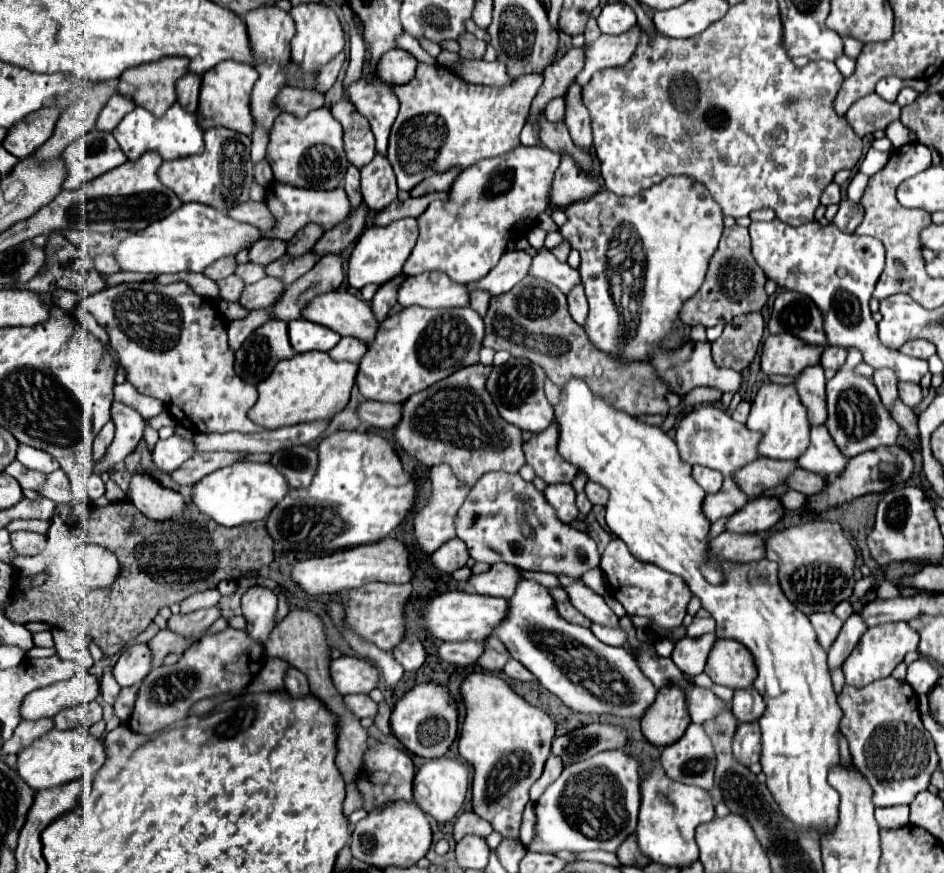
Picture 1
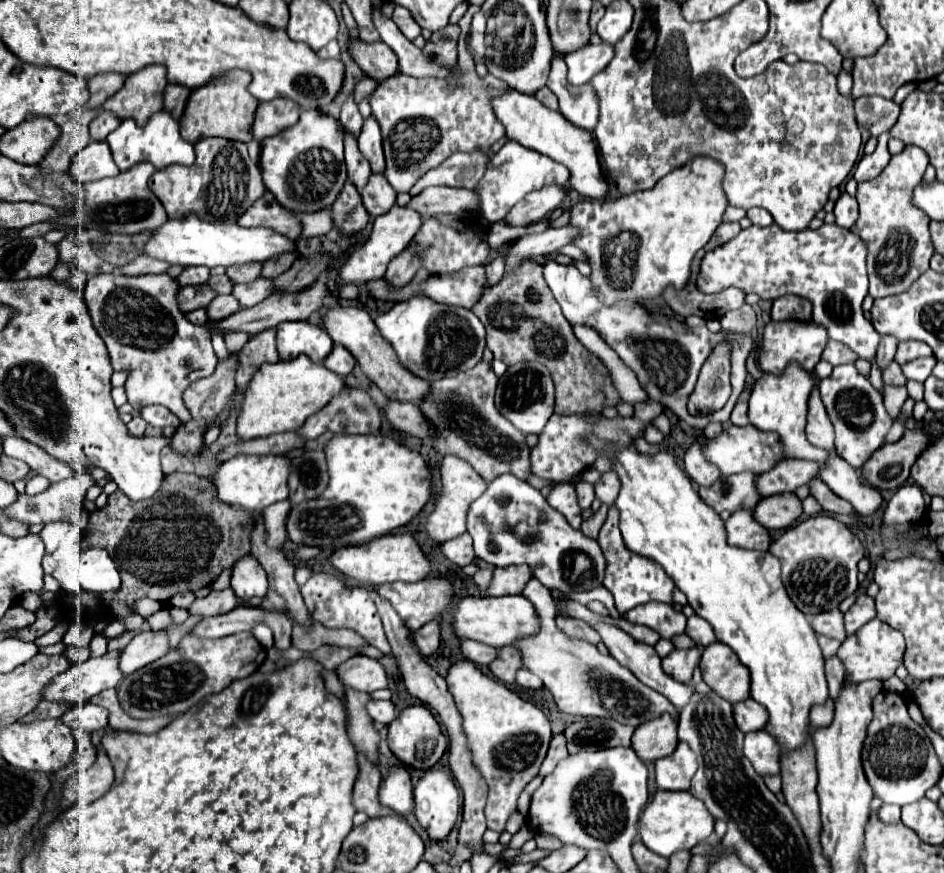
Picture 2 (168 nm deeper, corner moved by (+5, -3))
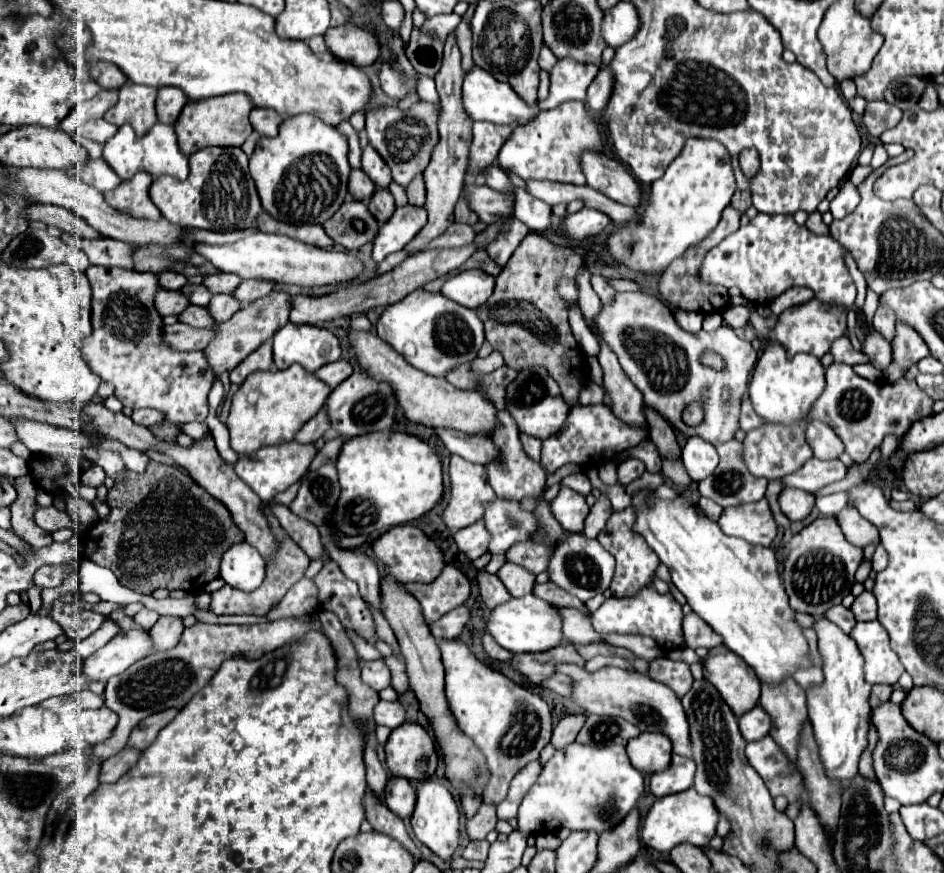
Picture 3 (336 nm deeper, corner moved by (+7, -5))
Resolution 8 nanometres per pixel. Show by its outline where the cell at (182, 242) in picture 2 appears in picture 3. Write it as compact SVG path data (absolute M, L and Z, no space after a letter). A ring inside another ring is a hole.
M254 232L226 246L196 242L194 250L220 272L236 272L242 278L268 278L278 284L296 284L296 286L334 284L350 280L362 270L362 264L346 252L330 252L316 246L308 246L294 238L286 238L282 234L266 234L266 232Z

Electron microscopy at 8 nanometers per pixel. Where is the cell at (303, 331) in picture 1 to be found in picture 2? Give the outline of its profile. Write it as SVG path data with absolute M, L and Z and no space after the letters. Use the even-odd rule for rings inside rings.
M306 320L278 324L276 328L276 346L282 360L306 354L310 360L322 362L332 352L332 344L332 338L322 326Z

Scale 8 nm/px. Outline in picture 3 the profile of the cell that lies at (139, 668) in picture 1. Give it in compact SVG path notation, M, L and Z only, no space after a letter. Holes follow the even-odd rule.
M160 616L160 620L148 630L150 638L152 638L152 652L166 652L170 648L176 646L176 642L180 640L184 626L180 618L174 616Z

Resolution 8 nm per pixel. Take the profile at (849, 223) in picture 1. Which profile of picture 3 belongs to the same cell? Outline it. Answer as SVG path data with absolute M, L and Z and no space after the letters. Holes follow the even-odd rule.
M844 182L838 196L830 202L830 212L836 220L846 218L848 214L852 214L852 210L856 210L858 202L860 202L860 194L858 194L856 186L852 186L850 182Z

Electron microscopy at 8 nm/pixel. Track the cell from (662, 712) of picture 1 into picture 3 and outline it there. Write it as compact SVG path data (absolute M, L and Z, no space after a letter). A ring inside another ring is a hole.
M642 732L628 742L626 752L636 770L652 774L666 770L672 756L672 742L662 732Z

